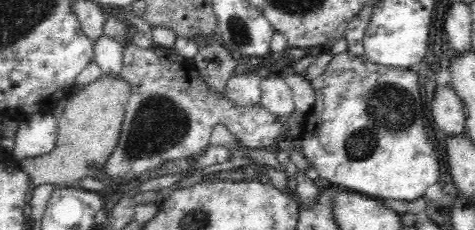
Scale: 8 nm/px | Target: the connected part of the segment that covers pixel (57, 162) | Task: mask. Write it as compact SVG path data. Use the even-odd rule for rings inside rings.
M104 73L77 93L69 95L62 114L56 117L57 141L54 150L34 160L22 158L17 161L20 169L29 176L31 186L50 183L72 187L86 176L100 177L108 156L111 156L118 142L130 95L129 82L120 76Z

